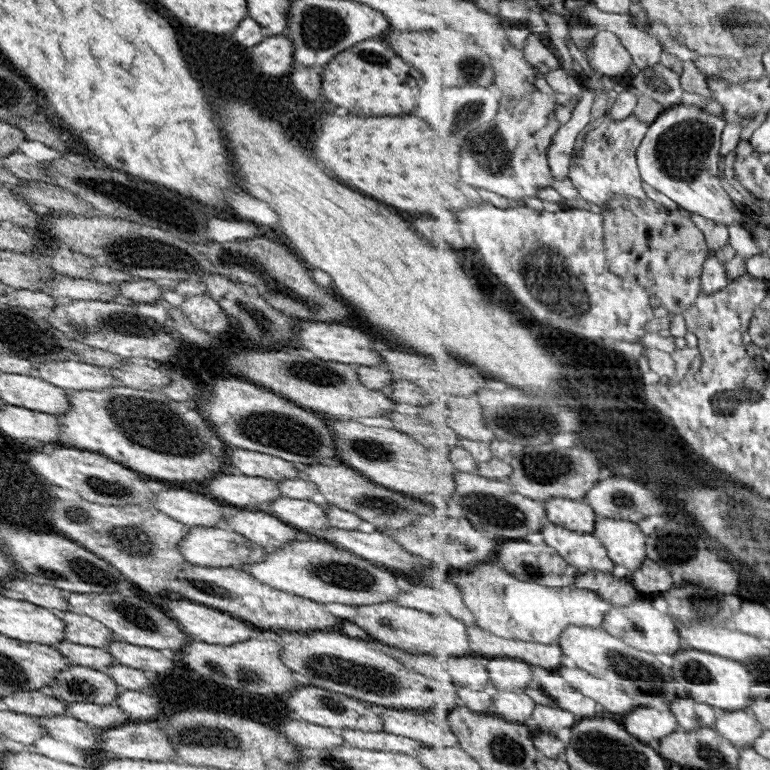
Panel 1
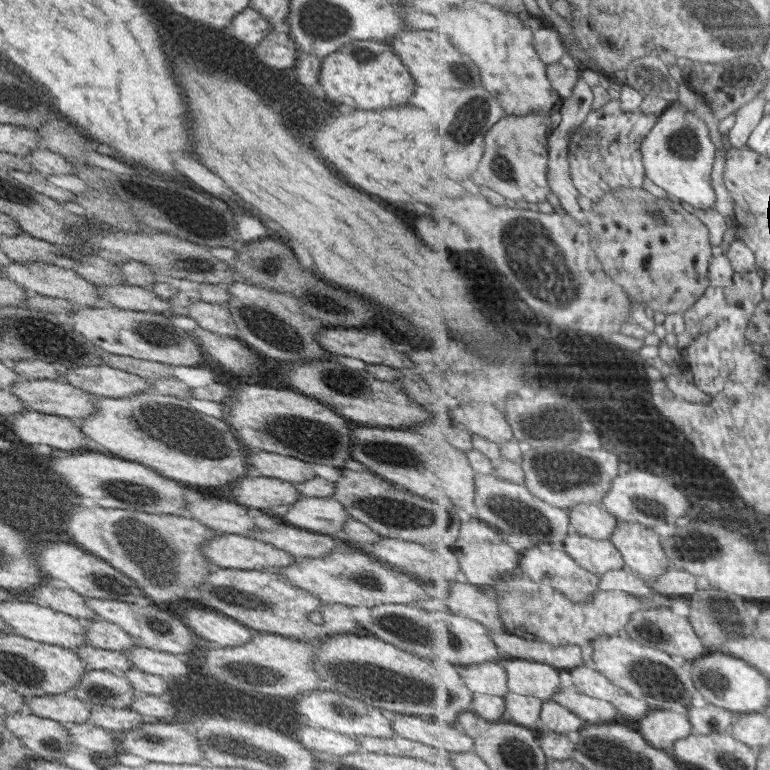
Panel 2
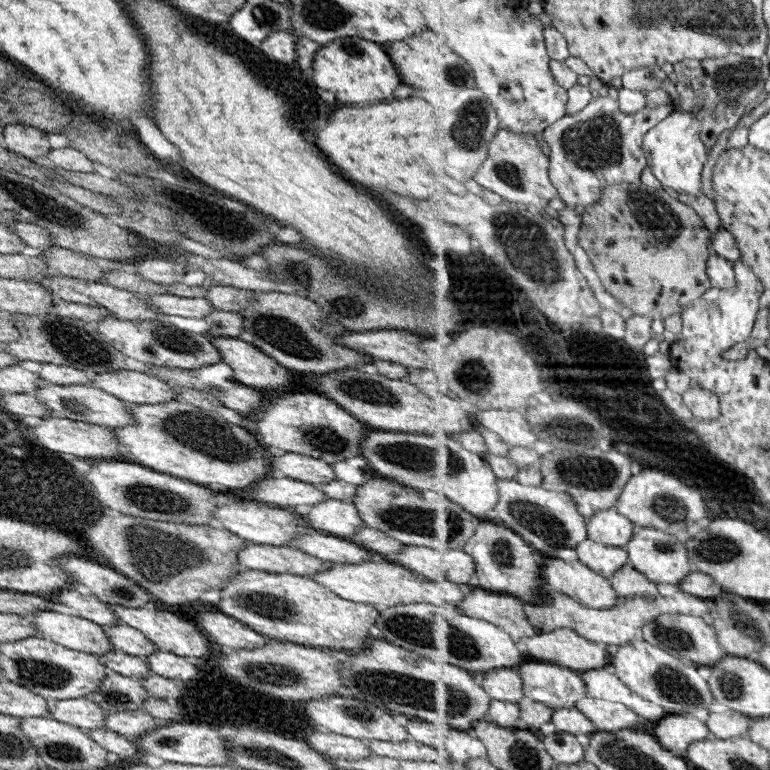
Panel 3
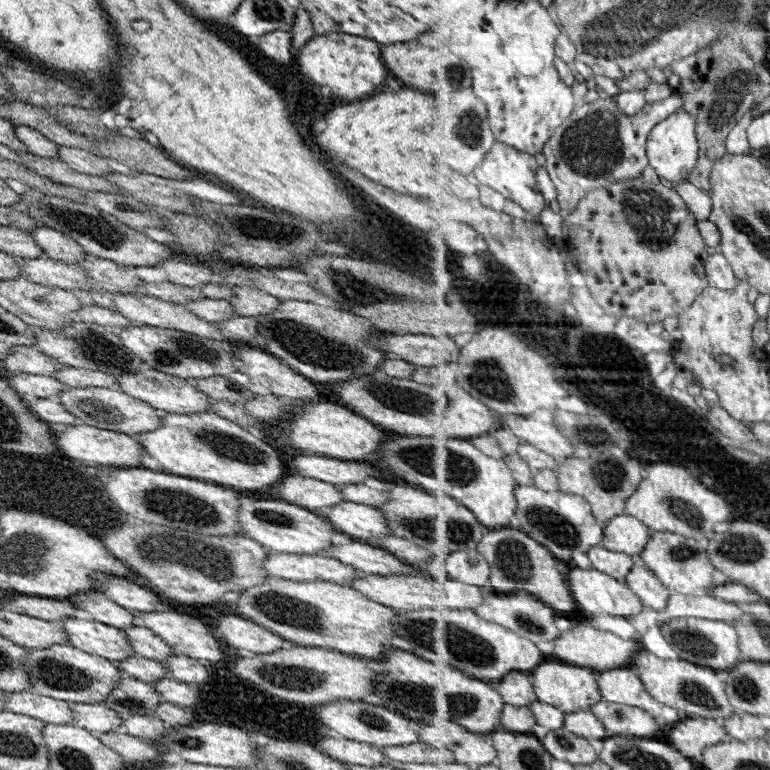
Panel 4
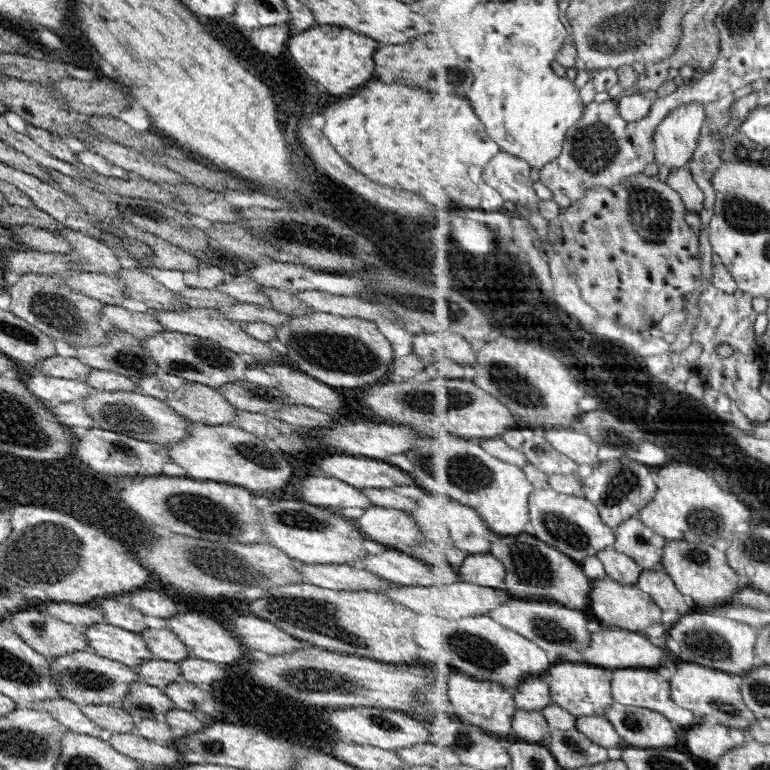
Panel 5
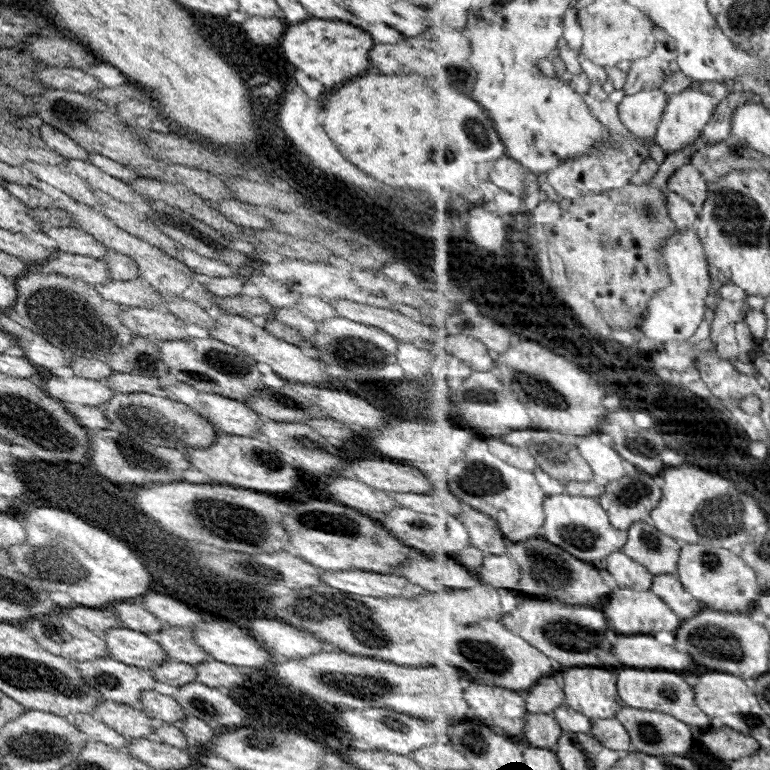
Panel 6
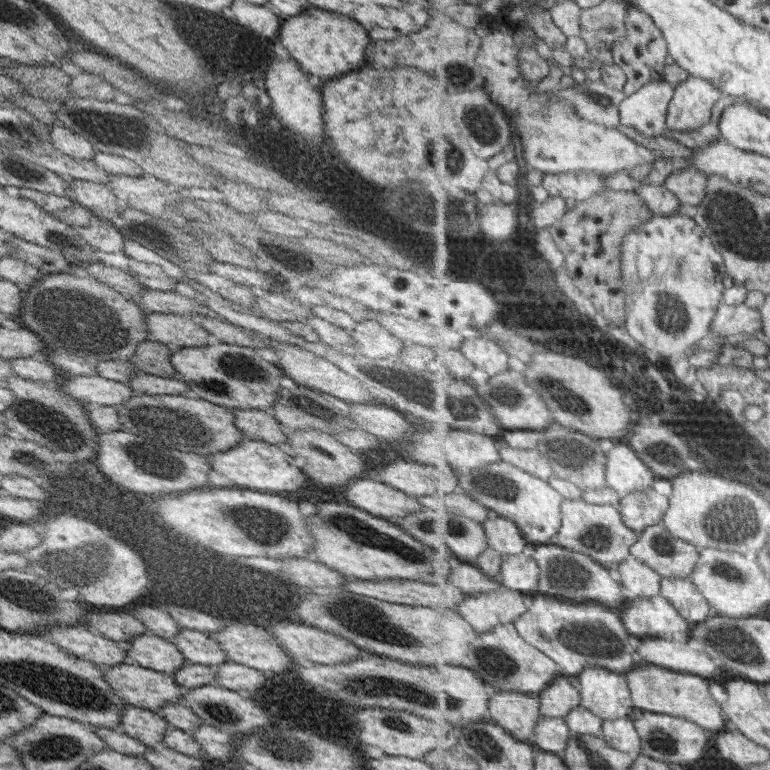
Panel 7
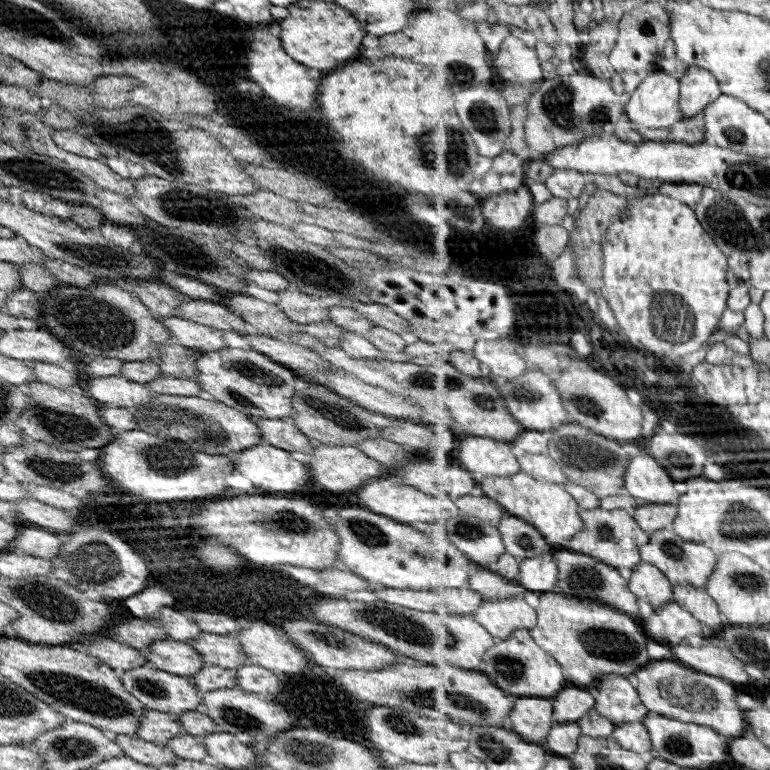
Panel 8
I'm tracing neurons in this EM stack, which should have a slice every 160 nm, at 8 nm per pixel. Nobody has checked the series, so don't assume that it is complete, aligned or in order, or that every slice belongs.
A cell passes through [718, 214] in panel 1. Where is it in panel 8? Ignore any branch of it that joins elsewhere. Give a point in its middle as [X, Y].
[700, 88]

